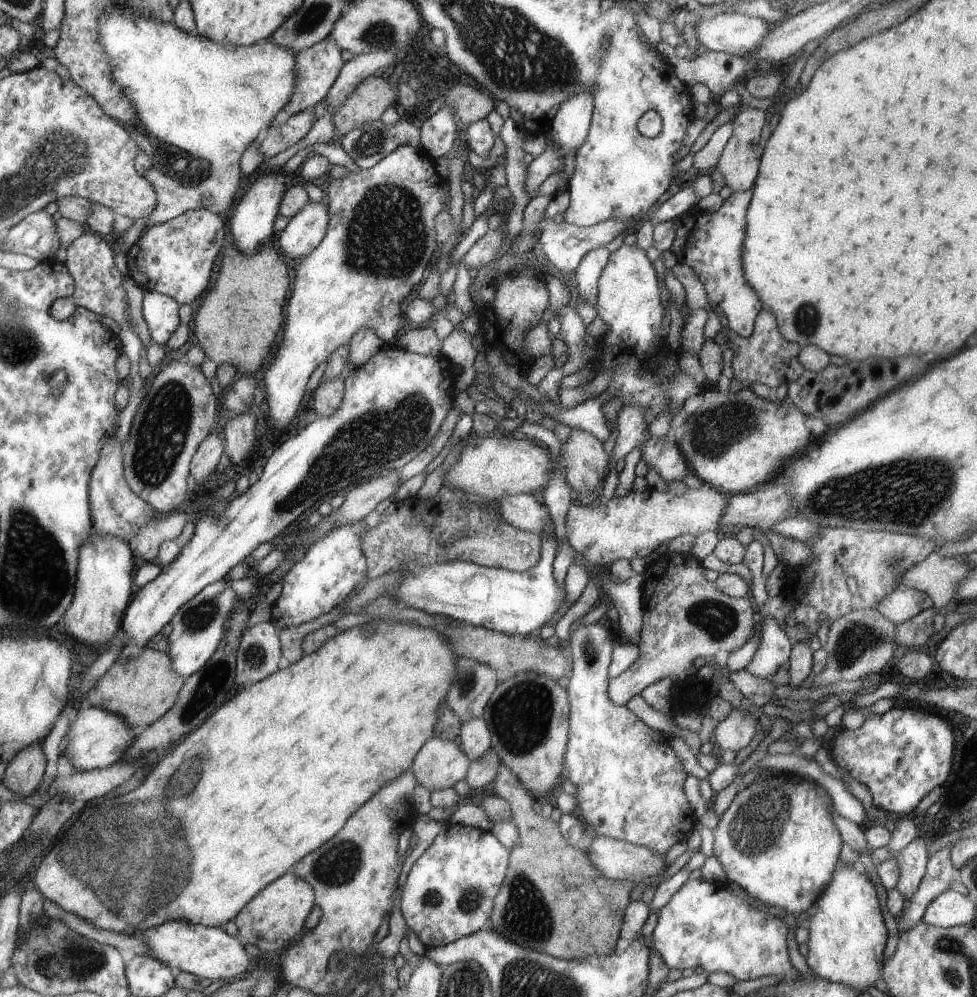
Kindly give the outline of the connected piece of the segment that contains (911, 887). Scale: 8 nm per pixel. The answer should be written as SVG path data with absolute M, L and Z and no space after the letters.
M925 835L918 836L896 856L900 877L895 890L898 890L905 899L905 904L914 895L914 892L918 891L918 886L924 879L928 866L928 852L922 838L925 838Z

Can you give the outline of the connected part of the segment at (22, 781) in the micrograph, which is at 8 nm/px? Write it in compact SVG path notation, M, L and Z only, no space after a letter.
M36 743L23 749L9 762L3 784L19 795L20 799L34 795L43 782L46 757L42 752L42 743Z

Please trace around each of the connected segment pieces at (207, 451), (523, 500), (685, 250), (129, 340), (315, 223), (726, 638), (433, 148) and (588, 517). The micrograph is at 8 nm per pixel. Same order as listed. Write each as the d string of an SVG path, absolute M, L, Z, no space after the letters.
M221 433L209 436L202 442L193 458L191 475L193 486L203 486L204 482L208 480L208 476L216 472L216 465L220 462L224 452L225 446Z
M533 495L505 496L496 501L500 515L516 528L540 534L546 527L552 527L555 534L547 508Z
M752 189L734 191L716 212L710 213L694 208L671 220L675 228L675 238L669 250L676 255L677 263L688 264L694 270L704 285L712 312L715 312L719 318L724 316L728 320L729 330L741 337L749 337L753 334L756 318L764 308L763 300L758 292L751 287L743 268L743 243L747 234L747 212L752 199Z
M86 230L74 242L71 242L65 248L66 256L61 257L62 262L69 268L69 272L73 275L76 284L75 293L66 299L60 298L53 303L52 315L59 321L71 316L76 307L84 307L92 312L96 312L98 316L106 316L111 318L120 327L119 336L122 338L126 356L130 359L132 369L137 372L138 364L142 359L142 342L136 334L136 330L130 328L130 324L126 322L128 318L128 304L126 304L126 290L124 290L124 277L114 264L114 251L109 246L104 236L95 234L92 230Z
M309 201L294 218L290 219L288 226L275 242L282 248L286 258L290 258L294 264L322 243L322 238L326 235L326 226L328 212L324 202Z
M669 553L646 566L642 589L641 656L610 683L610 700L626 703L665 676L688 680L696 675L695 658L714 658L717 652L738 650L754 632L754 608L748 597L731 597L704 576L702 562L690 553Z
M443 106L424 122L420 142L424 151L428 152L434 161L444 157L452 148L458 125L456 114L448 106Z
M711 486L682 496L648 488L644 492L630 491L626 496L613 496L605 506L600 506L598 499L590 506L572 504L565 522L568 542L592 568L606 569L618 559L630 561L637 556L646 559L662 543L669 543L682 534L719 532L728 498L729 495Z

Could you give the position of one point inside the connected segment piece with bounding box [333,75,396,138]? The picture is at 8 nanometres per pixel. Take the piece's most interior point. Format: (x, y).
(369, 100)

